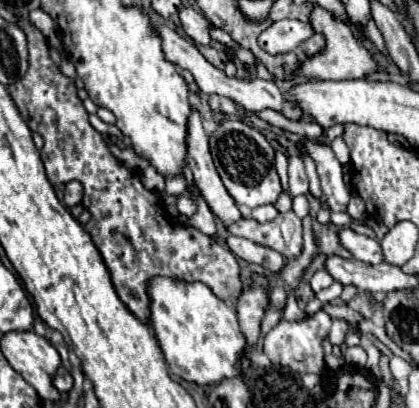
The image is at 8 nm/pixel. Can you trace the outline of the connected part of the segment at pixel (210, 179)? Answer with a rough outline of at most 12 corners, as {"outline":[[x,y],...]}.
{"outline":[[197,110],[187,132],[187,166],[225,228],[243,218],[213,166]]}

